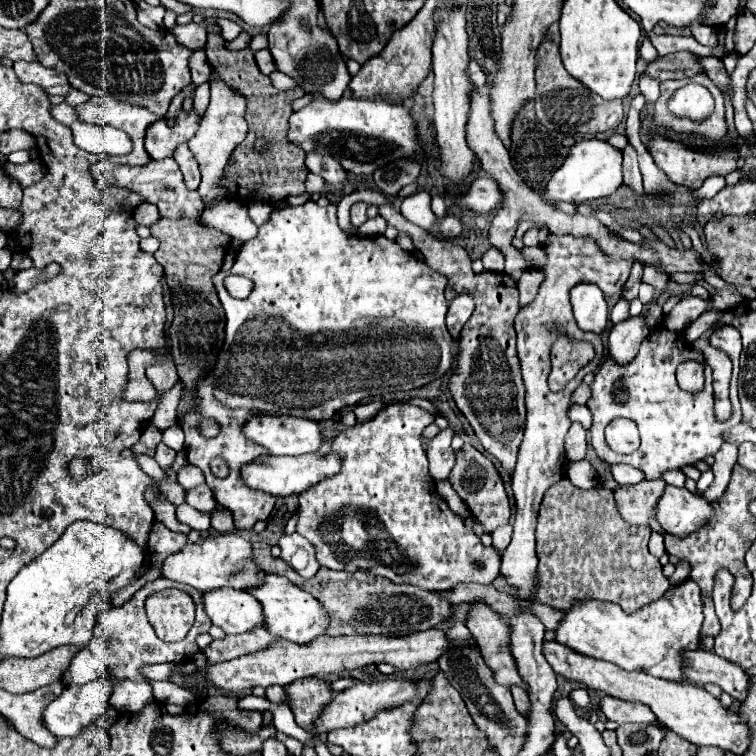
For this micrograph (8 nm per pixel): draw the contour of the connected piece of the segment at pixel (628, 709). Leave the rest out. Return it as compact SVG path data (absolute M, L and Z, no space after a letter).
M602 694L600 698L600 710L608 720L614 720L618 724L624 722L656 722L656 716L652 710L644 704L632 704L624 702L620 698L612 698L608 694Z

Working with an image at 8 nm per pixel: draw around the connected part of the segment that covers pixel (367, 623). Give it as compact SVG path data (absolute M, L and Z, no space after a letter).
M258 542L258 556L252 556L252 560L264 572L286 576L290 582L298 584L318 600L330 616L330 626L326 628L328 636L348 636L348 634L406 636L406 634L434 628L438 622L452 616L450 602L446 598L440 598L436 592L428 592L412 584L394 584L388 578L372 576L370 572L350 574L350 572L320 568L316 576L304 580L282 558L274 558L270 554L270 544L266 542Z

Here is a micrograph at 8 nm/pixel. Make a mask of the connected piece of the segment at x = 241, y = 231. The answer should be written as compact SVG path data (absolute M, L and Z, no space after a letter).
M224 200L212 208L206 208L202 214L202 224L224 232L238 242L248 242L258 232L258 226L248 216L246 204L238 200Z

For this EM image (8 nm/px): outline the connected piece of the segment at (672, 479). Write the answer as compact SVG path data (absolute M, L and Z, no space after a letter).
M672 470L672 472L666 472L666 474L662 476L662 480L664 480L666 484L670 484L670 486L684 486L686 476L684 476L682 470Z

